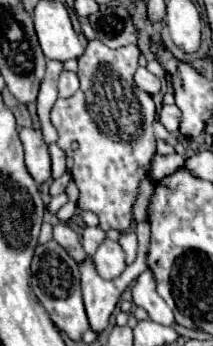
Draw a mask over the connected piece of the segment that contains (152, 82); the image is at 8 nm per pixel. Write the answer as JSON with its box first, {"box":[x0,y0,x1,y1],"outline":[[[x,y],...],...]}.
{"box":[134,67,162,95],"outline":[[[138,67],[134,79],[136,79],[136,85],[138,85],[142,91],[150,93],[150,95],[156,95],[156,93],[160,91],[160,87],[162,87],[162,85],[160,85],[160,79],[158,79],[156,75],[152,75],[146,67]]]}

